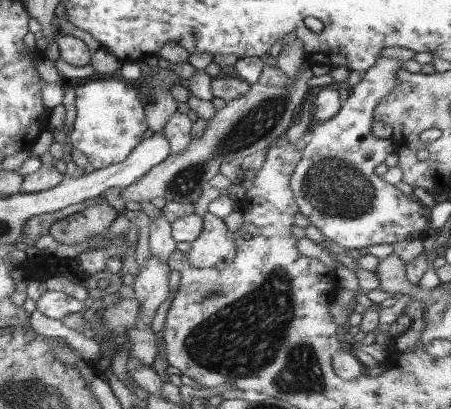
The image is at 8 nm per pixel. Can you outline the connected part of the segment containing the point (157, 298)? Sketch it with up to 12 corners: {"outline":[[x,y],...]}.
{"outline":[[152,256],[129,279],[139,302],[136,329],[151,328],[170,294],[171,267]]}

